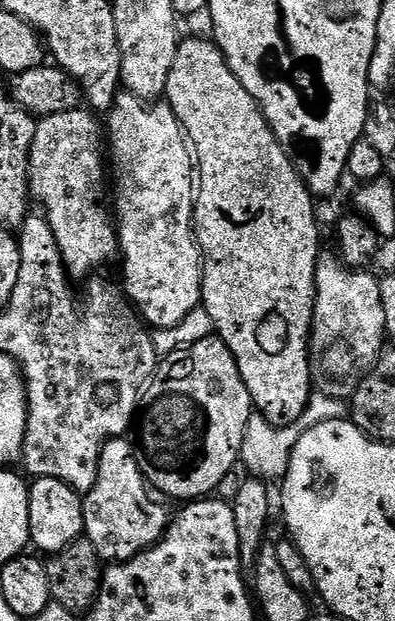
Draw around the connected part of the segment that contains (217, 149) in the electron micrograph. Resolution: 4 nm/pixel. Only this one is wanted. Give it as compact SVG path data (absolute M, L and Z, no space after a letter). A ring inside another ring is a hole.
M184 38L180 42L177 53L173 57L173 69L169 69L169 81L165 92L165 102L173 109L177 121L183 126L184 136L193 152L194 162L197 164L197 194L193 228L195 240L199 243L203 258L201 305L209 313L214 334L225 341L229 353L235 358L235 364L241 373L241 381L245 381L245 389L249 389L252 408L258 414L260 411L264 415L262 418L274 427L295 425L300 422L298 419L302 417L307 402L310 401L311 395L313 396L307 344L311 338L311 321L315 312L315 266L321 258L319 227L315 224L315 207L311 204L313 196L307 190L307 184L303 182L296 164L292 162L288 152L271 132L271 126L267 123L259 106L256 105L254 97L243 88L241 81L237 81L237 77L229 69L227 59L219 44L210 38L207 39Z

